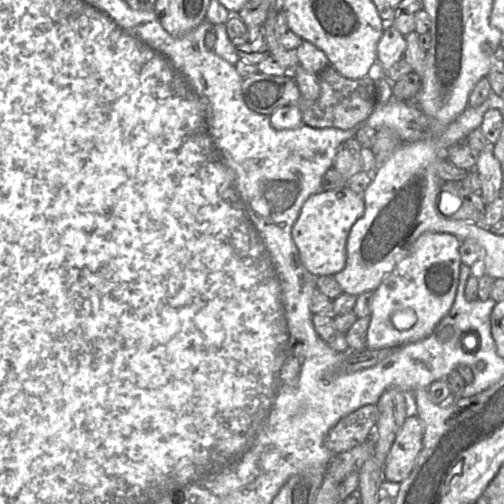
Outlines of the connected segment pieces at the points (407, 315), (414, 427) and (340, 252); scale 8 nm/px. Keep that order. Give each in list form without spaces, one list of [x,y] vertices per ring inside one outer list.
[[[426,232],[416,240],[408,254],[395,264],[374,291],[366,348],[372,350],[399,348],[419,342],[432,334],[438,323],[450,312],[455,301],[462,265],[460,241],[457,236],[444,232]]]
[[[418,415],[406,418],[384,466],[384,480],[402,483],[414,467],[423,446],[424,427]]]
[[[345,186],[335,190],[320,191],[312,195],[303,205],[295,221],[291,235],[300,259],[314,275],[336,275],[346,264],[346,245],[353,225],[363,216],[365,202],[363,194]]]

